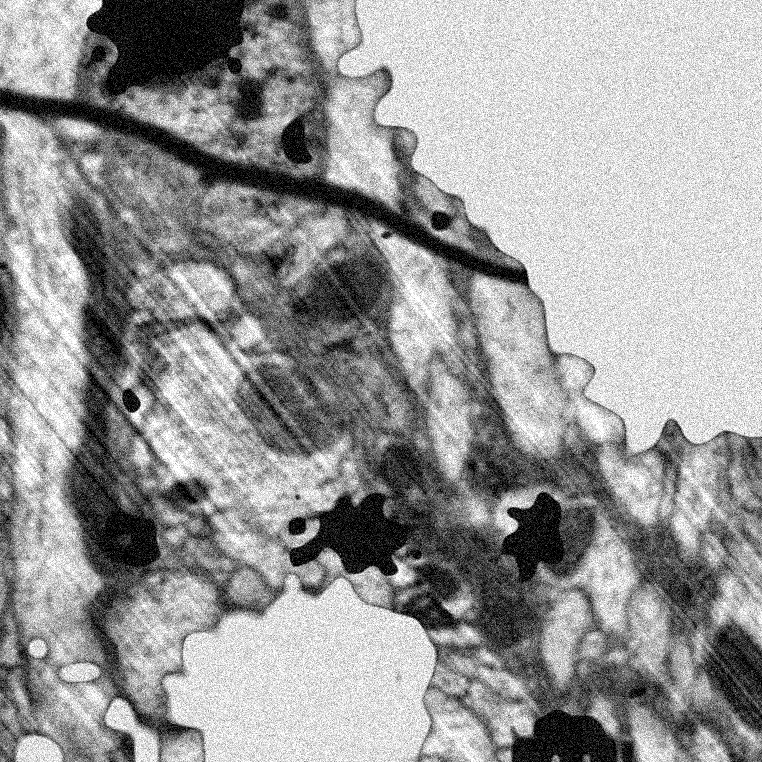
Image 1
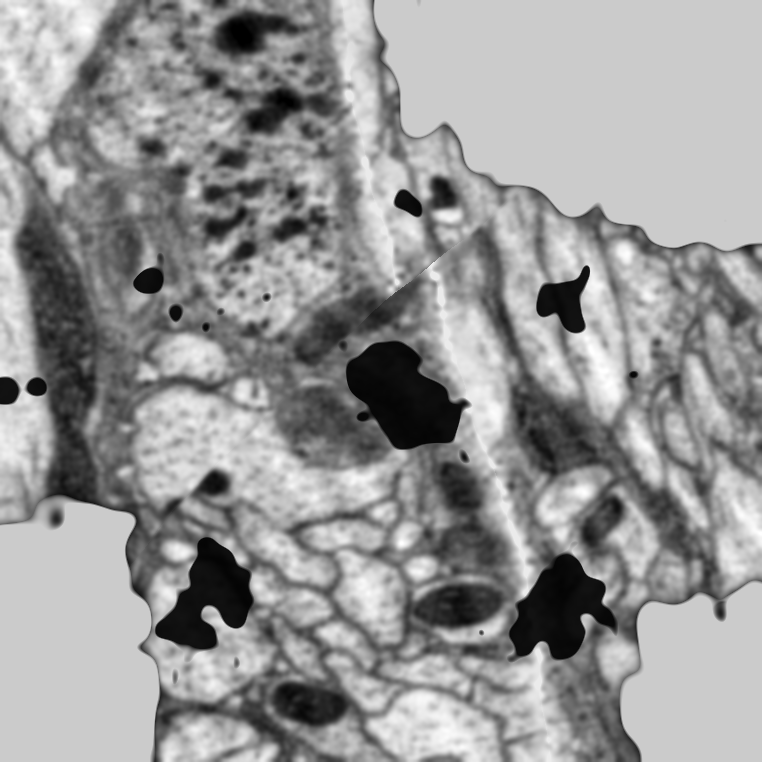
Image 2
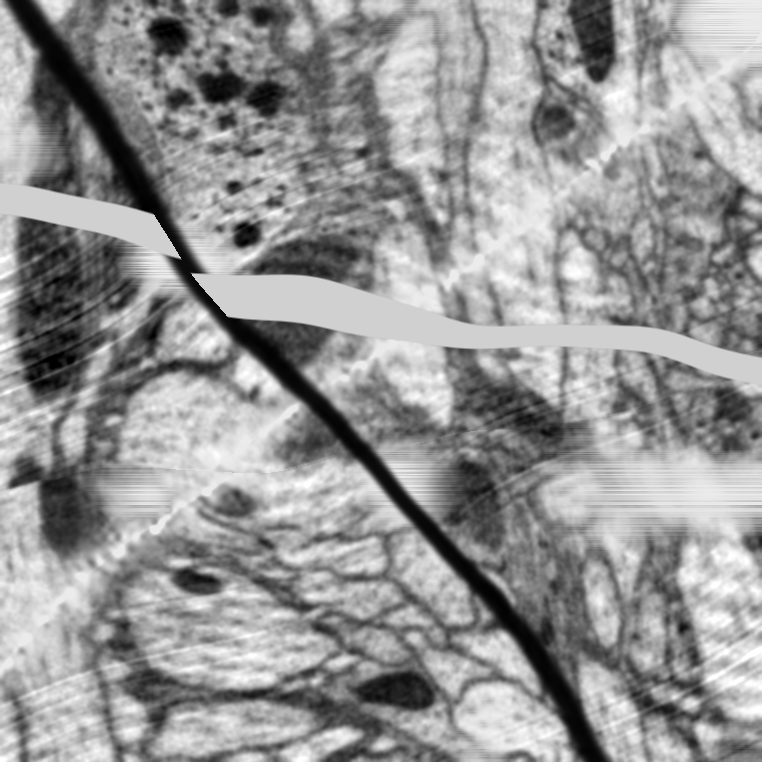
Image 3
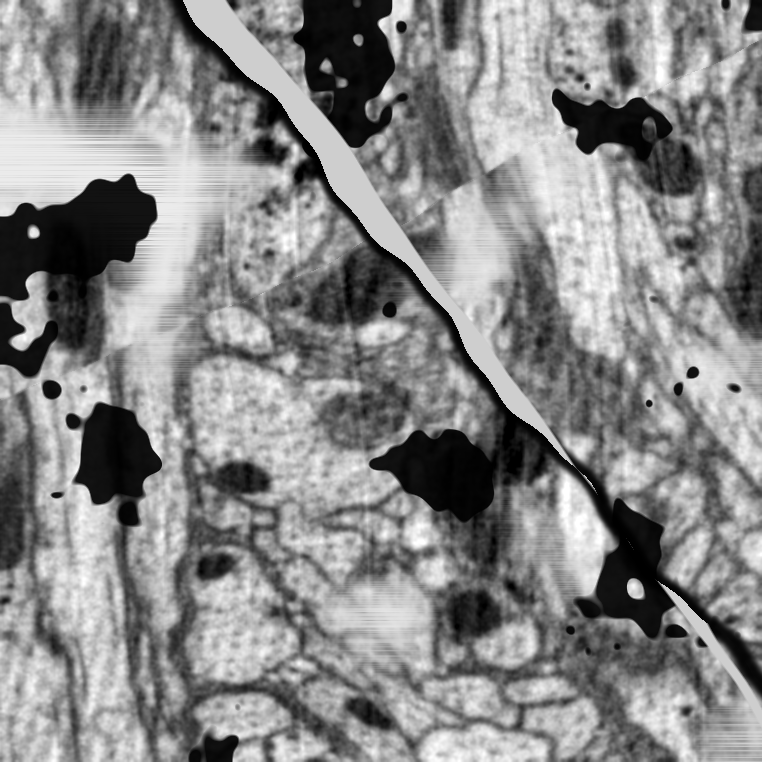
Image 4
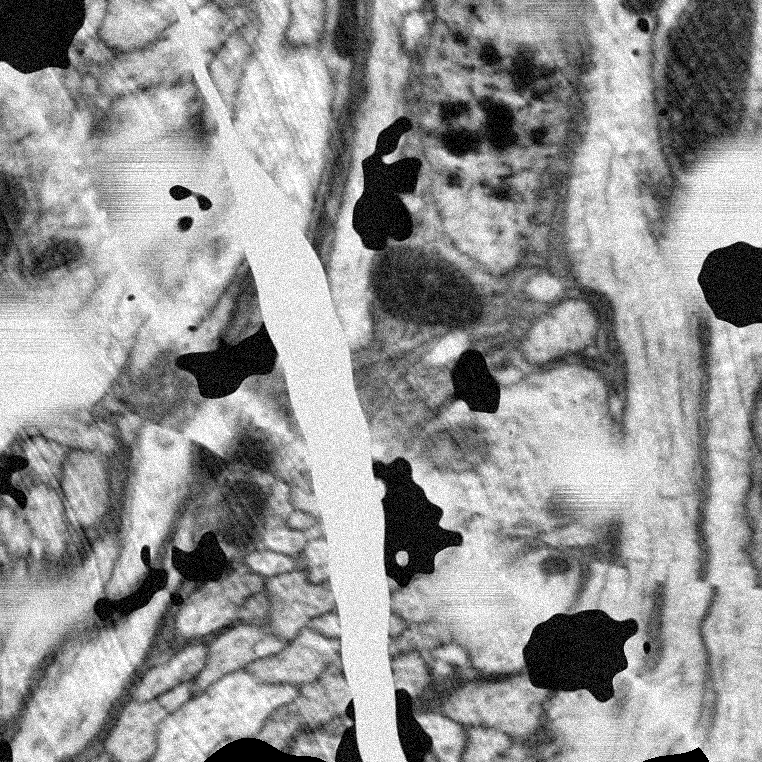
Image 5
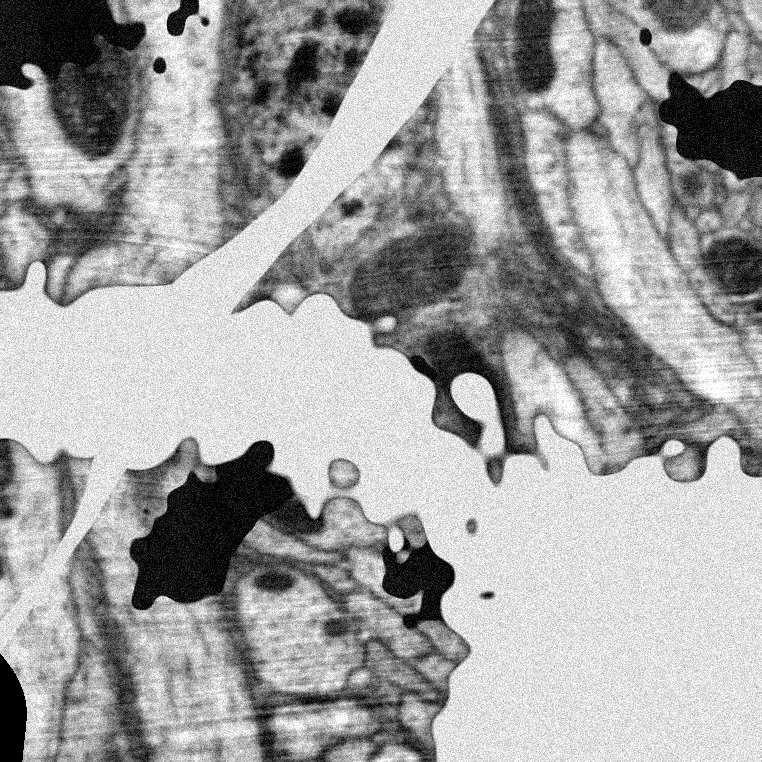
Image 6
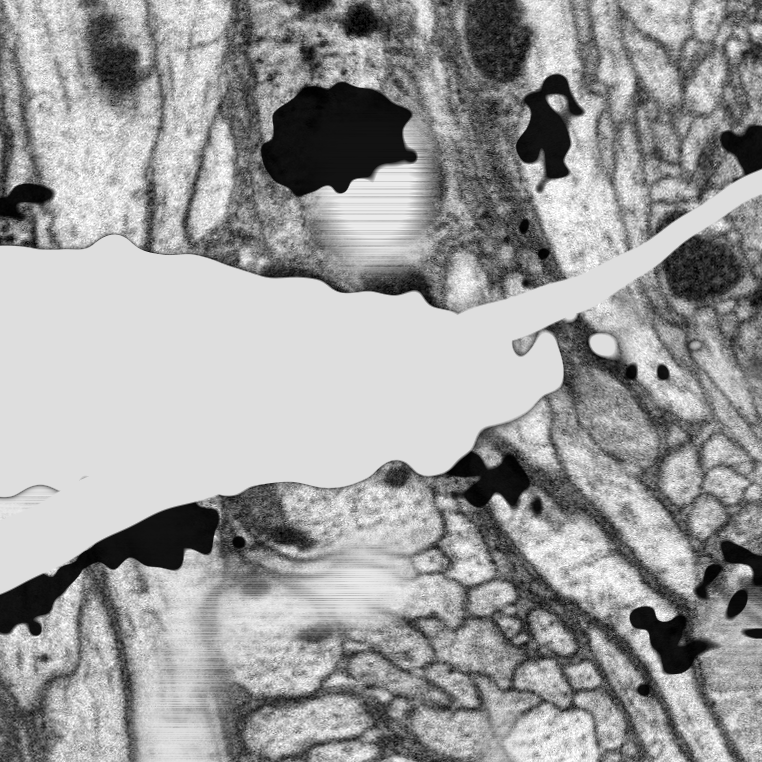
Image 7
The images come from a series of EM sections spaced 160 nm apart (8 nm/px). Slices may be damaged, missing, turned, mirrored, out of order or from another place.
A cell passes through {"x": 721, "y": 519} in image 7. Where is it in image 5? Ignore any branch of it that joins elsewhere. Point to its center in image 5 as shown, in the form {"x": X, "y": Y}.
{"x": 45, "y": 512}

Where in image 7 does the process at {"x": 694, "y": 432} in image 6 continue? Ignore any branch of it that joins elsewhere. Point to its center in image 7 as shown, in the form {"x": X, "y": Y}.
{"x": 722, "y": 451}

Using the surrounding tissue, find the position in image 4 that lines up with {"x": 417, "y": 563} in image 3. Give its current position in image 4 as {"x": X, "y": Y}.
{"x": 369, "y": 587}

